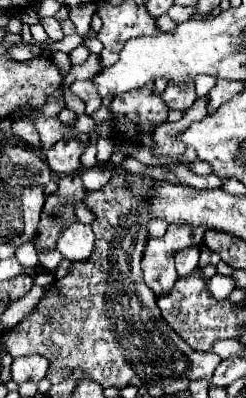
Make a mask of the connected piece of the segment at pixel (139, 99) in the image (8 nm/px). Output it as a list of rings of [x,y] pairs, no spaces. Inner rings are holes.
[[[154,83],[136,91],[116,96],[111,104],[114,143],[134,143],[152,147],[154,129],[166,121],[168,107],[160,93],[154,91]]]

